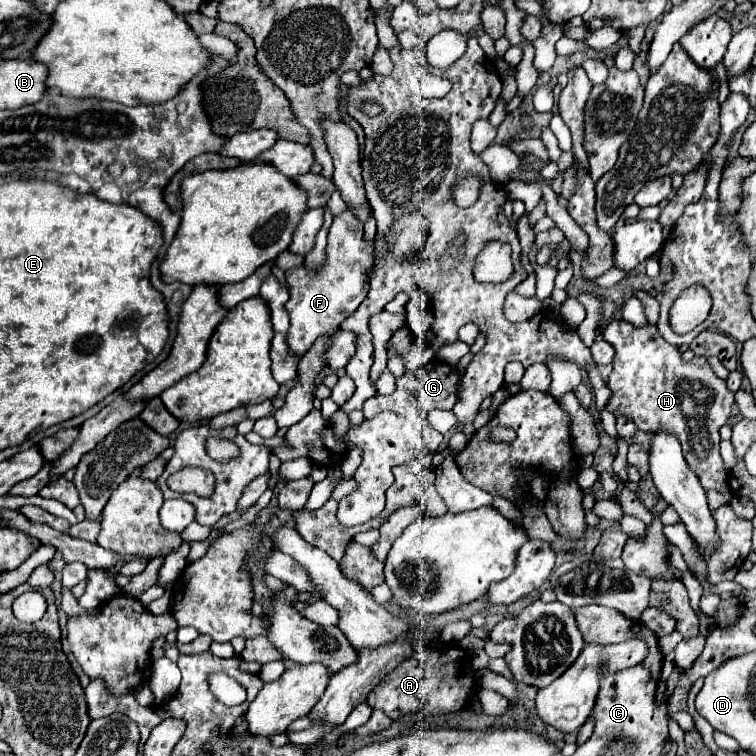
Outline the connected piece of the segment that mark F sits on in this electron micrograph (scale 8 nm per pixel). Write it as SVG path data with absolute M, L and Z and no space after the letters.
M351 210L339 214L329 228L327 238L327 264L317 274L307 274L305 266L287 272L289 302L285 304L291 328L287 334L287 344L293 352L303 356L317 336L331 334L341 326L341 322L353 314L369 292L369 270L373 262L373 246L363 240L363 224L353 216Z

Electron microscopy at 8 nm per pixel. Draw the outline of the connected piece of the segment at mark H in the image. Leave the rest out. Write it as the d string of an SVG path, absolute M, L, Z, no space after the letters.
M613 320L603 328L603 340L615 348L613 372L607 380L611 390L607 410L631 418L643 432L669 432L675 436L683 446L689 468L699 476L703 488L729 496L729 476L719 454L719 428L731 416L735 398L725 380L715 376L703 356L685 362L681 352L667 344L655 326L635 328L629 322Z

